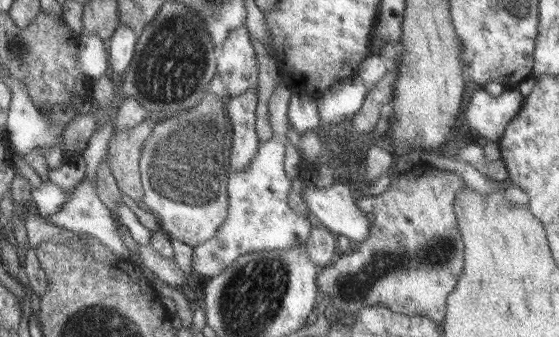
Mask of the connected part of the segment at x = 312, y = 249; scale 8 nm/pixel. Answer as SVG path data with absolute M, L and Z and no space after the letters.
M312 226L306 240L306 253L316 265L324 266L335 262L339 256L338 235L325 227Z

